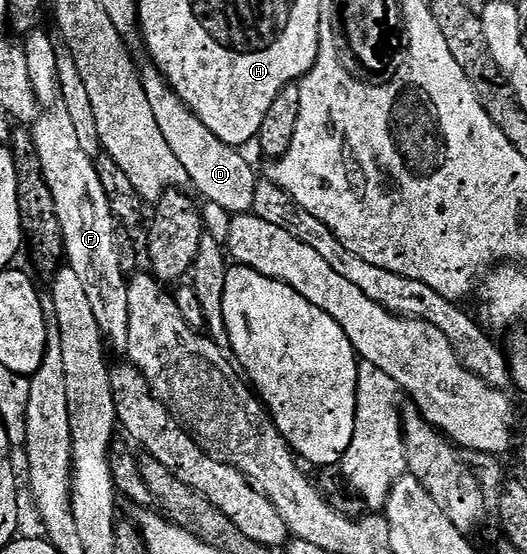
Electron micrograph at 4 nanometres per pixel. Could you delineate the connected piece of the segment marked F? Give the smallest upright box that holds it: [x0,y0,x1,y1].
[22,30,130,350]

